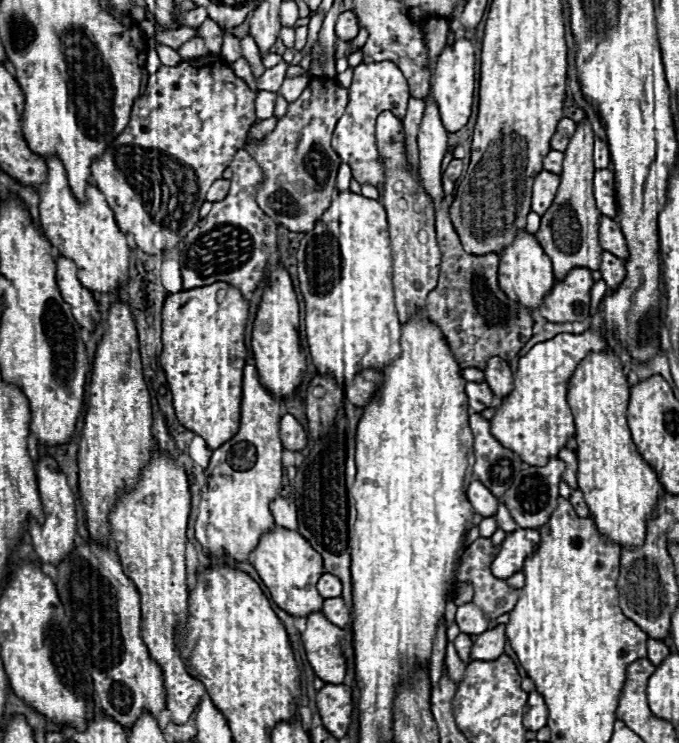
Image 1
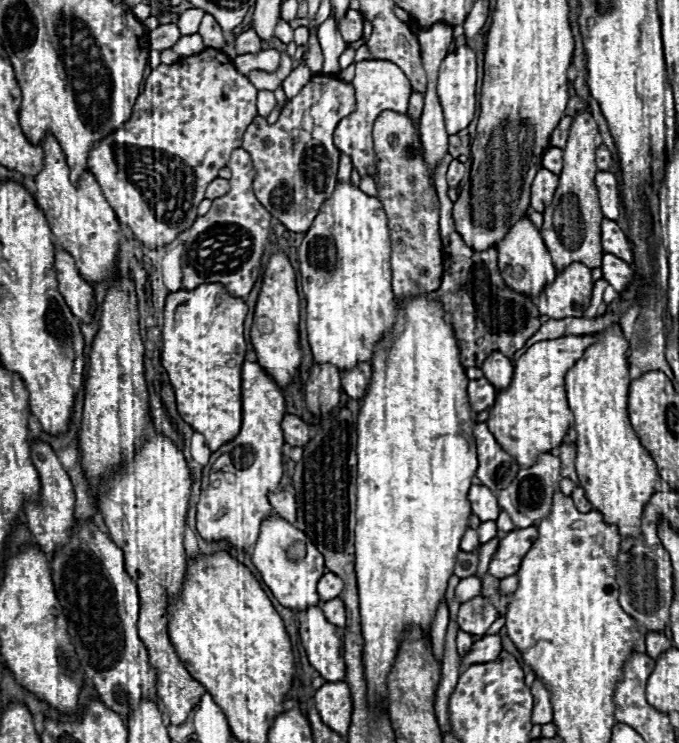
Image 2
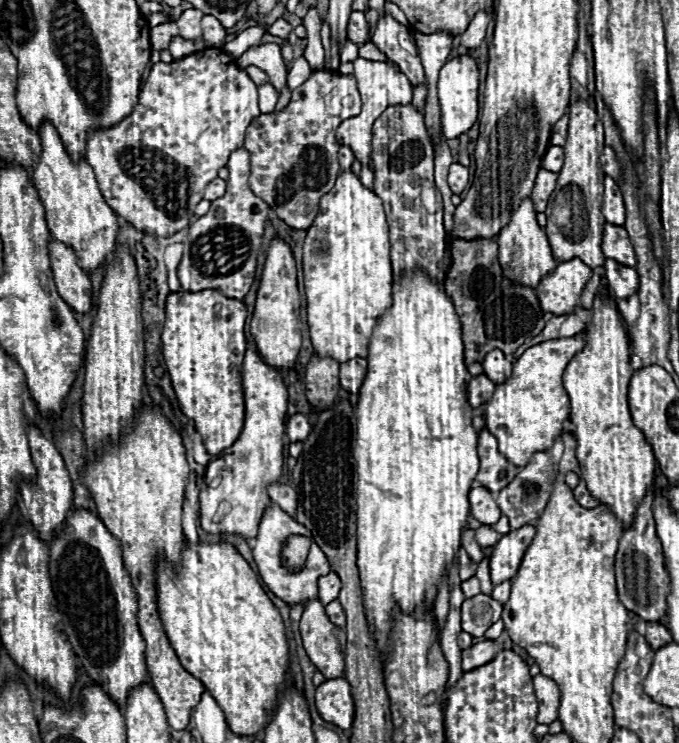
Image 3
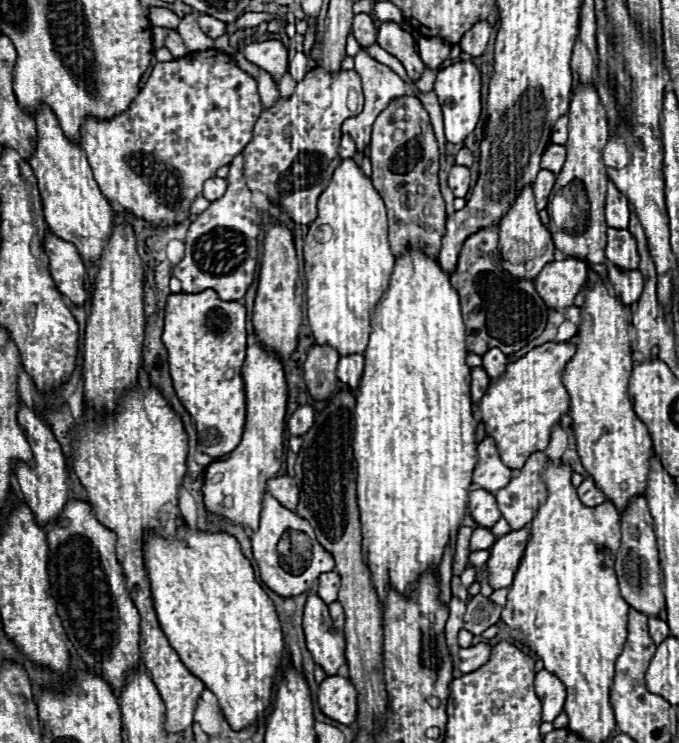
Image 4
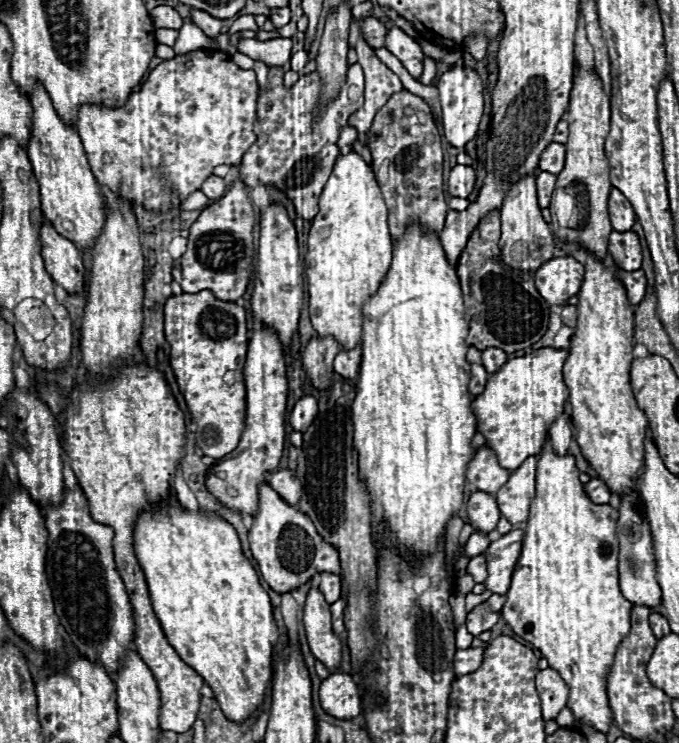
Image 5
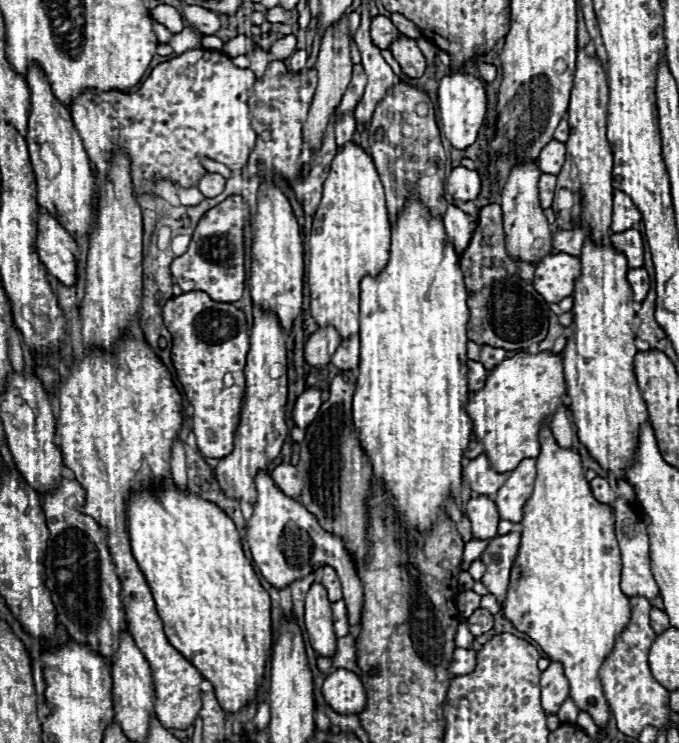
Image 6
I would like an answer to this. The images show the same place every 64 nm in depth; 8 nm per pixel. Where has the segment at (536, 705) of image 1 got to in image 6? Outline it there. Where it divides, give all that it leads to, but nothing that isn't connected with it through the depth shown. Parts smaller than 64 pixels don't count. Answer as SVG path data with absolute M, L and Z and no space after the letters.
M550 662L540 678L542 688L542 706L548 714L558 712L560 704L570 696L570 684L560 662Z

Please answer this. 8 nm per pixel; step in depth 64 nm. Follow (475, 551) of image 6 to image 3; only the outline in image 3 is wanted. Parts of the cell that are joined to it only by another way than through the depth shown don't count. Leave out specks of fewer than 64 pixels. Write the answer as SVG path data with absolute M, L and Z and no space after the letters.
M480 526L476 530L476 542L480 544L480 548L488 548L488 546L494 546L498 542L498 532L492 528L492 526Z

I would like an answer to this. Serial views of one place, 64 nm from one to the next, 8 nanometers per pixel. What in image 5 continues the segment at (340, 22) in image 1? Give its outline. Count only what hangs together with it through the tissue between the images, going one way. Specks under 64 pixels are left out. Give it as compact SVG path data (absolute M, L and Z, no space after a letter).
M360 18L358 26L360 26L364 38L368 38L368 44L372 48L382 48L384 46L386 32L388 32L388 22L378 20L378 18Z

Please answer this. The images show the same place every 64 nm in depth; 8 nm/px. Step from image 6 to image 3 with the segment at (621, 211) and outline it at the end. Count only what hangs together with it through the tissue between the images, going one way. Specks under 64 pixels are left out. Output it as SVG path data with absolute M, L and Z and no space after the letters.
M610 176L604 178L604 204L602 204L602 212L604 212L608 224L624 226L624 222L626 222L624 198L622 198L622 192L620 192L618 184Z

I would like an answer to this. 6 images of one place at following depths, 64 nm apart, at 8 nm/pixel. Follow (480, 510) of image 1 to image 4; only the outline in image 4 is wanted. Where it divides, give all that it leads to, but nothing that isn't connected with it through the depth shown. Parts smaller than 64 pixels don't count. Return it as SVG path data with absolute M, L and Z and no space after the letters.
M472 490L470 492L470 504L468 504L472 520L480 528L492 528L500 520L500 510L496 504L494 494L488 494L486 490Z

